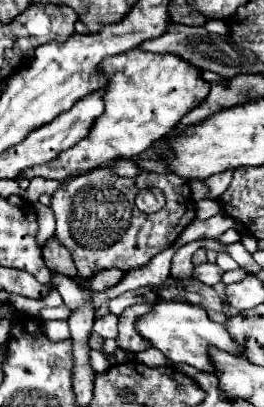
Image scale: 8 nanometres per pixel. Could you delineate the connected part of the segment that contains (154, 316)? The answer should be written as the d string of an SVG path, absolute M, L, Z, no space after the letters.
M159 300L157 306L153 306L153 310L149 310L149 314L143 314L137 320L137 330L153 348L161 350L173 364L185 362L203 372L213 370L209 354L207 354L207 346L215 346L215 348L231 352L235 356L239 354L239 344L235 340L231 340L225 326L209 320L207 312L201 310L201 306L195 306L189 302Z

